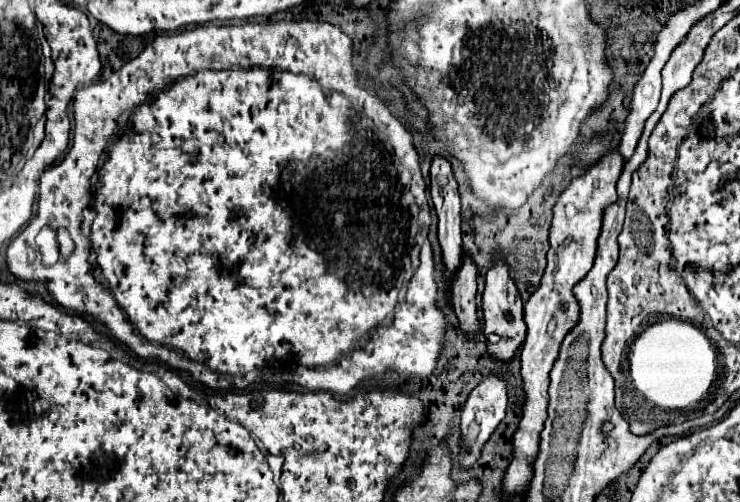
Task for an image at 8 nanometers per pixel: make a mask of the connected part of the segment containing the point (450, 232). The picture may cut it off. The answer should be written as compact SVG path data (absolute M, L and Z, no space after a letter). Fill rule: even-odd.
M433 156L431 160L431 186L429 186L435 212L439 216L439 242L443 248L443 260L449 272L455 272L461 264L461 216L459 216L459 192L451 164L445 156Z

